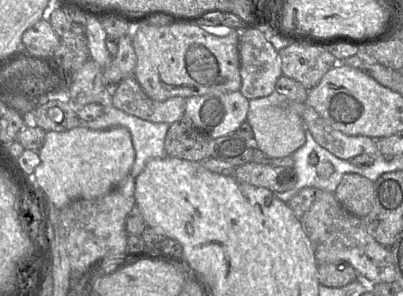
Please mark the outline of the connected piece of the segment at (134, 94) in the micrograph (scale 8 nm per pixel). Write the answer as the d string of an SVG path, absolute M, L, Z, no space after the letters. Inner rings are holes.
M125 77L111 97L114 107L140 119L172 124L185 114L185 98L171 97L165 101L151 99L135 77Z

